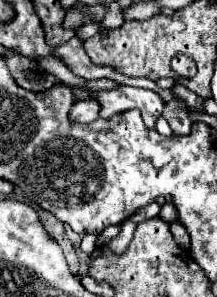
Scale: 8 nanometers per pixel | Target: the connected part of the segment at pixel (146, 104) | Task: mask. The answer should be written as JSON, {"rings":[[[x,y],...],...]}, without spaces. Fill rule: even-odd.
{"rings":[[[125,85],[117,87],[117,89],[109,89],[109,91],[99,91],[99,93],[87,93],[77,87],[75,87],[75,91],[81,95],[81,99],[95,97],[101,103],[103,119],[111,119],[129,109],[139,109],[145,125],[149,125],[151,129],[155,129],[155,123],[163,115],[163,109],[165,109],[165,103],[157,91],[125,87]]]}

